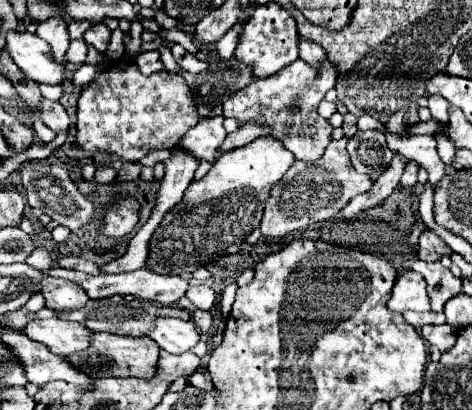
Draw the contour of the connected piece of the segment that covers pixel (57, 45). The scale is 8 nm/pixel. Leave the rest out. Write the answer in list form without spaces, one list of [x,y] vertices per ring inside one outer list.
[[[51,16],[45,22],[37,24],[37,36],[43,38],[51,46],[51,54],[55,60],[65,64],[63,52],[67,50],[69,44],[69,34],[67,34],[67,22],[63,16]]]

